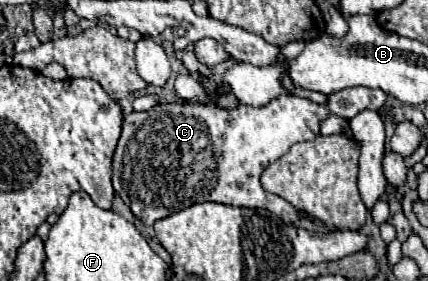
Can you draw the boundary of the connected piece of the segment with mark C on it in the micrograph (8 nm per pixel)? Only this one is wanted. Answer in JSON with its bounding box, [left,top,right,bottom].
[113,87,385,225]

